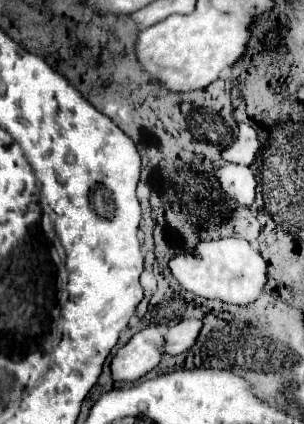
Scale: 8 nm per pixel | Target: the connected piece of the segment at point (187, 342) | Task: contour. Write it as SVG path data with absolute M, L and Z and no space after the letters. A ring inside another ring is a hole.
M196 318L178 322L176 326L168 328L168 332L164 334L164 344L162 344L160 352L164 356L176 356L180 352L186 352L194 344L200 328L202 328L202 322Z

